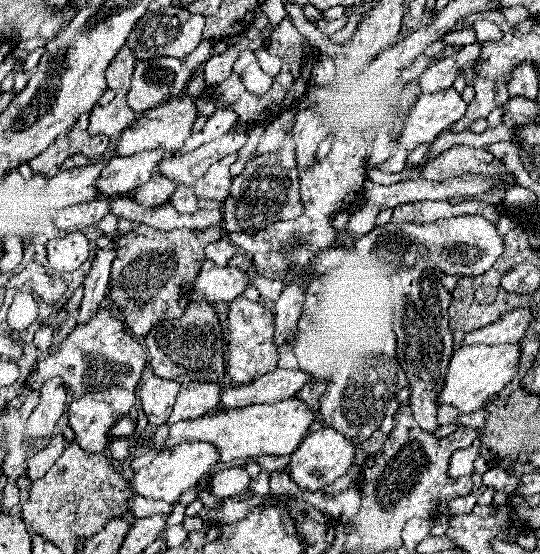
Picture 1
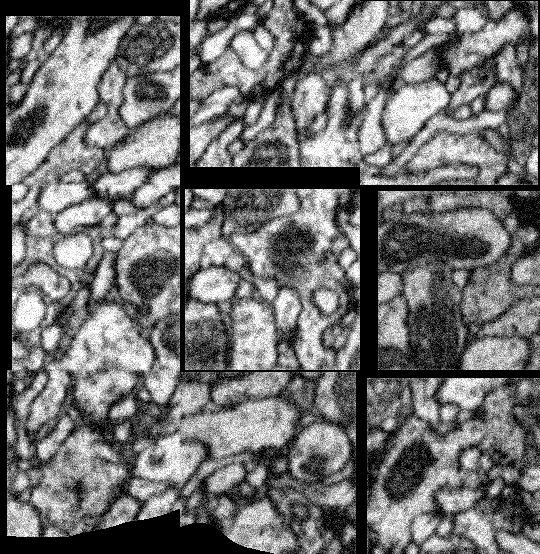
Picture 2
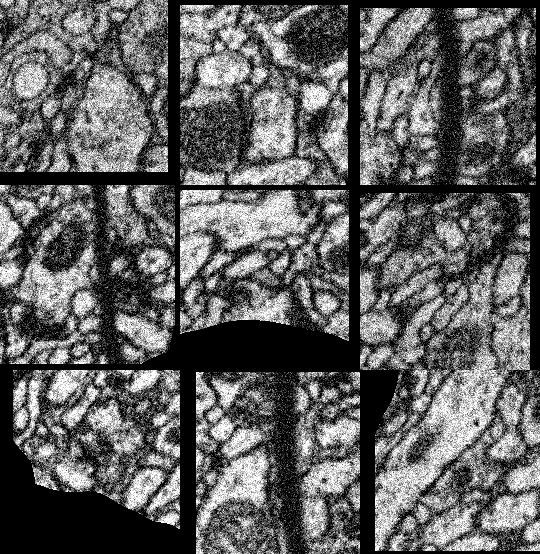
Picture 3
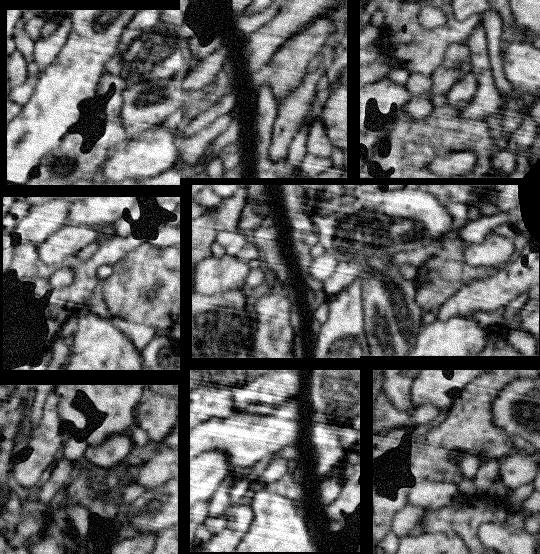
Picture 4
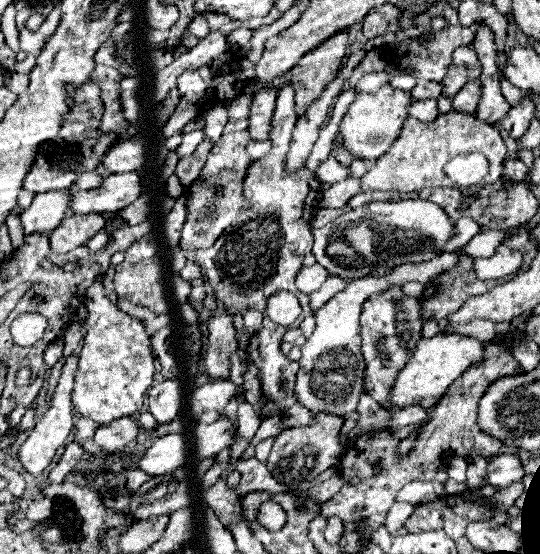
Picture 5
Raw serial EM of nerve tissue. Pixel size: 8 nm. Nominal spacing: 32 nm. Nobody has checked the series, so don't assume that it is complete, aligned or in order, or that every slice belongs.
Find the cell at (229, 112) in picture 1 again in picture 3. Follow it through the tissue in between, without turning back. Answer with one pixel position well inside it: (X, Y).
(415, 283)

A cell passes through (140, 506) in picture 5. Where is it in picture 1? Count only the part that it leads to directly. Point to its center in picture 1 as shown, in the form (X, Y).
(171, 473)

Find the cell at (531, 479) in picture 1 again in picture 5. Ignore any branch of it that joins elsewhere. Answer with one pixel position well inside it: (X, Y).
(504, 470)

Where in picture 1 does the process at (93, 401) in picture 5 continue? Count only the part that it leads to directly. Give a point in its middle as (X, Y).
(100, 363)

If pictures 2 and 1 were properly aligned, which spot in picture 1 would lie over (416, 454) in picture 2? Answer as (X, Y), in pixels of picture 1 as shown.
(411, 457)

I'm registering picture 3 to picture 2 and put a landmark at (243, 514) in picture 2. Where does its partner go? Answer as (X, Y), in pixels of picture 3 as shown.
(262, 303)

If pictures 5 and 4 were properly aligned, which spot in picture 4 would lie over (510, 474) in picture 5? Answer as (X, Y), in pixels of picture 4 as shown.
(522, 475)

